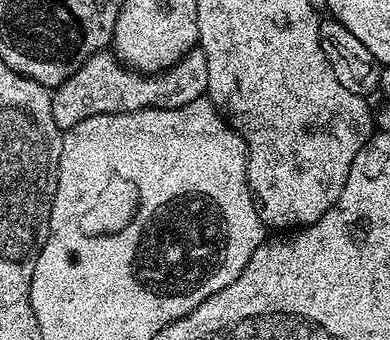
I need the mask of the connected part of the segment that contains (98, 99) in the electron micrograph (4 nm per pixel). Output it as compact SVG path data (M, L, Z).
M102 49L82 67L75 69L67 81L63 81L52 92L55 125L68 129L79 125L87 117L96 115L122 115L128 111L155 109L179 109L191 105L191 101L206 98L207 57L200 49L184 55L175 65L158 75L143 75L125 66L116 55Z

